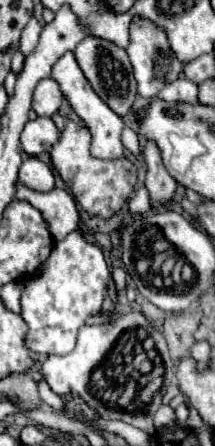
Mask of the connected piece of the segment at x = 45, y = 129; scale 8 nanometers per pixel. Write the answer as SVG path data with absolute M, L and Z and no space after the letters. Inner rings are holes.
M36 118L24 126L20 144L26 154L38 156L42 152L48 152L58 142L58 138L60 138L60 132L56 130L50 118Z

